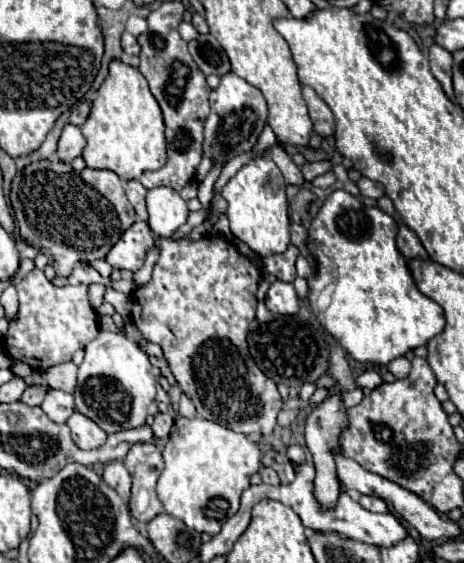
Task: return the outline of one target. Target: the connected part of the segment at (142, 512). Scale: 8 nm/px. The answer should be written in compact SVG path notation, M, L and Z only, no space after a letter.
M136 442L128 450L124 466L132 476L132 490L128 502L130 514L138 522L146 524L164 512L164 506L156 496L156 480L164 468L162 454L150 442Z

